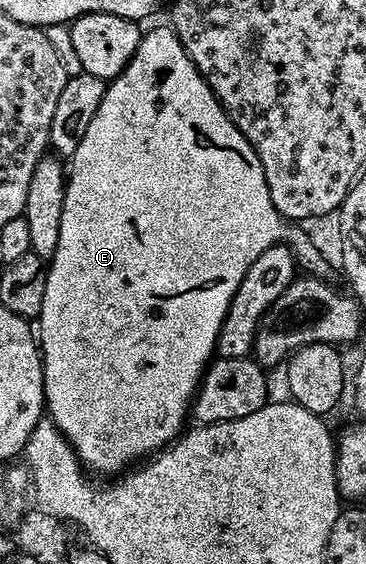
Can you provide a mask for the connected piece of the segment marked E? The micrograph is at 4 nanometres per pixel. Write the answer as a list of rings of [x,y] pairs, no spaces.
[[[171,27],[152,29],[149,33],[147,30],[141,36],[138,51],[130,59],[127,69],[123,73],[119,73],[113,81],[107,82],[102,103],[98,107],[98,111],[94,111],[94,119],[90,119],[90,127],[86,127],[86,135],[82,135],[82,143],[78,143],[78,151],[74,151],[74,155],[70,158],[70,172],[67,174],[66,184],[64,186],[62,231],[58,231],[58,247],[50,259],[48,278],[46,279],[46,295],[42,295],[42,311],[38,318],[38,324],[40,324],[40,329],[38,325],[38,348],[41,357],[44,359],[44,403],[46,413],[50,420],[60,428],[60,434],[72,445],[72,450],[79,457],[80,464],[84,466],[85,470],[91,471],[93,474],[123,474],[133,463],[140,463],[145,459],[151,458],[153,455],[161,452],[165,447],[171,446],[172,442],[181,436],[182,430],[185,428],[184,420],[189,420],[190,417],[190,402],[195,398],[197,389],[200,388],[200,378],[204,376],[206,366],[213,360],[216,353],[216,340],[220,334],[222,323],[226,319],[226,311],[234,299],[234,291],[238,291],[238,283],[242,283],[242,275],[246,275],[246,271],[250,271],[250,263],[254,263],[254,259],[258,259],[258,255],[262,255],[262,251],[266,251],[266,247],[279,244],[287,245],[292,253],[292,257],[296,261],[297,268],[305,276],[312,276],[318,278],[320,281],[327,282],[332,279],[331,276],[335,275],[336,269],[313,246],[313,242],[304,233],[302,227],[300,225],[293,226],[292,233],[288,233],[288,228],[290,228],[289,222],[274,207],[274,203],[270,199],[270,191],[266,187],[266,175],[262,171],[262,163],[258,159],[254,147],[250,147],[250,143],[244,138],[242,131],[238,131],[236,124],[228,118],[228,112],[221,107],[219,99],[212,94],[212,89],[205,83],[203,75],[197,71],[194,63],[186,55],[186,51],[182,47],[178,35]]]

